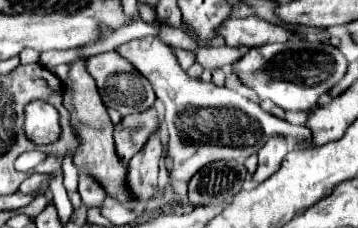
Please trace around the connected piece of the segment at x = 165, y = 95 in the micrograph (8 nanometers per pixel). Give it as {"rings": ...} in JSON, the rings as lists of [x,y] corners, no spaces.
{"rings":[[[146,36],[120,44],[116,52],[126,58],[144,78],[150,80],[156,98],[164,104],[166,128],[168,128],[168,148],[166,162],[170,170],[170,180],[188,182],[200,168],[218,160],[242,160],[256,154],[264,140],[272,134],[294,136],[296,142],[310,142],[310,132],[304,126],[292,126],[270,112],[262,110],[258,102],[240,96],[238,92],[216,86],[212,82],[202,82],[198,78],[188,78],[180,68],[172,48],[160,42],[156,36]]]}

